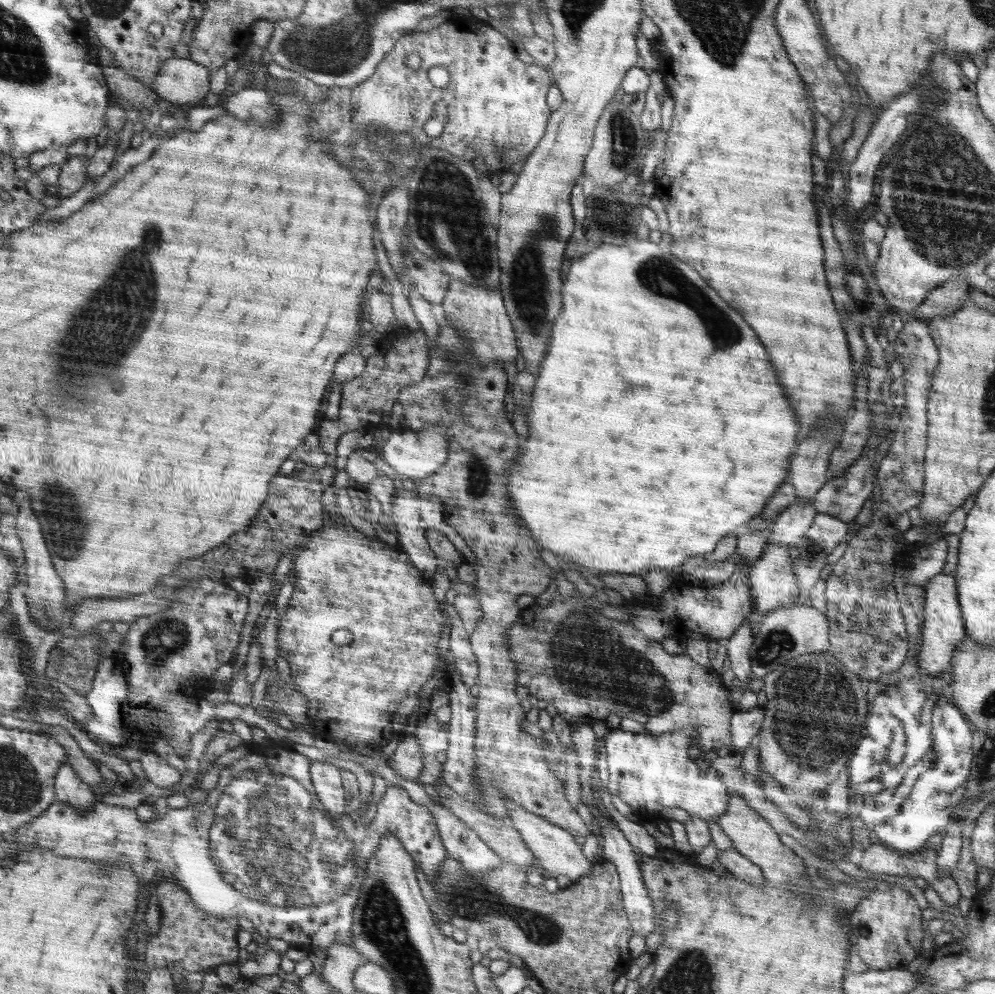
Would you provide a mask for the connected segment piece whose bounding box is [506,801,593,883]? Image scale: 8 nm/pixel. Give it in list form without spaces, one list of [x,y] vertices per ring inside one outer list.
[[[508,801],[506,807],[510,807],[510,820],[508,823],[522,835],[523,841],[538,860],[538,869],[546,875],[565,876],[568,879],[570,878],[573,883],[589,875],[593,862],[586,859],[582,854],[582,846],[578,845],[574,841],[574,837],[566,830],[543,820],[540,816],[536,816],[536,814],[526,810],[514,801]]]

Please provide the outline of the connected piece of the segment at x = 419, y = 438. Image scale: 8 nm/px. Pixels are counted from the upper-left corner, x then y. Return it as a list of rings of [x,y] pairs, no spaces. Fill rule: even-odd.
[[[435,424],[427,429],[411,431],[394,428],[390,437],[380,445],[381,458],[388,462],[400,475],[414,480],[428,478],[432,473],[439,472],[448,456],[448,435],[442,427]]]

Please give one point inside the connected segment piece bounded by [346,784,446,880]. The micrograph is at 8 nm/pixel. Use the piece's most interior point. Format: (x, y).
(413, 824)

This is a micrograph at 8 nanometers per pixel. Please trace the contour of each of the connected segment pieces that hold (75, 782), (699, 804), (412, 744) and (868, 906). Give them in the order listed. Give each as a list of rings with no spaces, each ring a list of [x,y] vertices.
[[[70,764],[64,765],[59,770],[55,788],[57,799],[78,811],[80,816],[82,816],[82,813],[94,809],[95,804],[98,803],[91,787],[80,780]]]
[[[692,714],[691,725],[668,733],[650,735],[632,733],[621,728],[608,730],[604,736],[608,752],[610,795],[617,796],[632,808],[634,814],[647,822],[665,822],[668,810],[686,810],[702,820],[717,820],[726,812],[732,800],[731,791],[721,783],[721,776],[698,757],[692,755],[693,732],[697,718]]]
[[[411,731],[404,740],[400,740],[394,754],[390,756],[390,768],[403,779],[415,781],[422,773],[424,762],[419,740]]]
[[[890,888],[886,892],[868,892],[849,916],[849,929],[852,942],[858,948],[858,958],[872,970],[906,968],[920,954],[922,926],[920,906],[910,893],[900,888]]]

